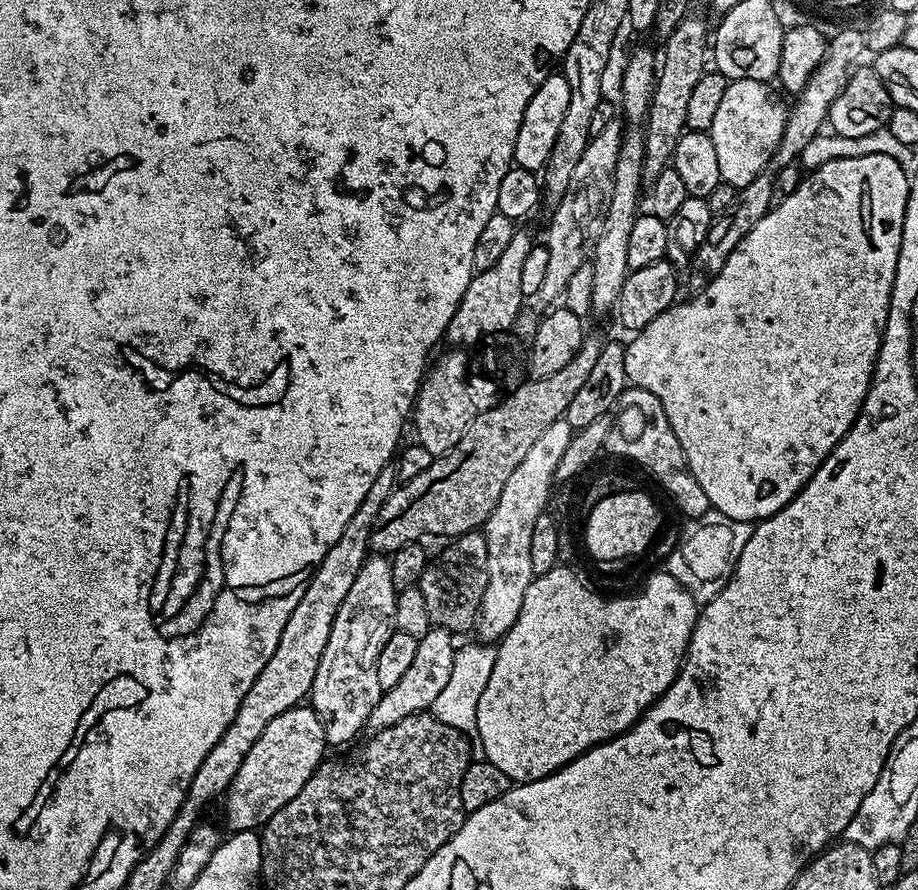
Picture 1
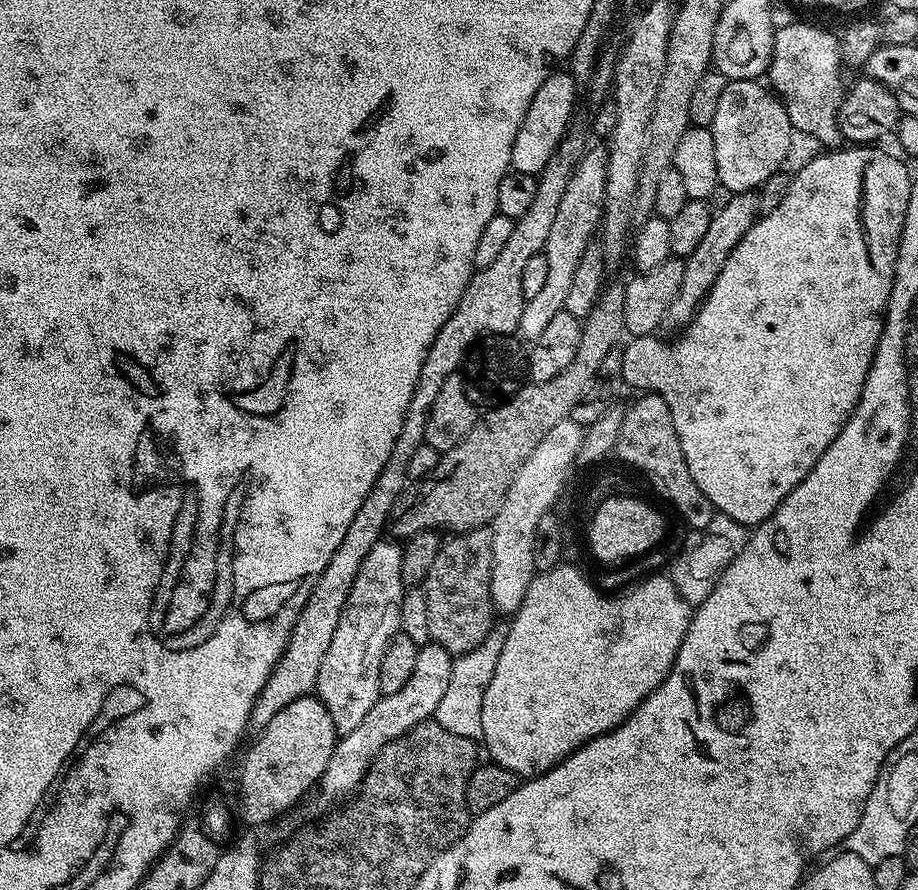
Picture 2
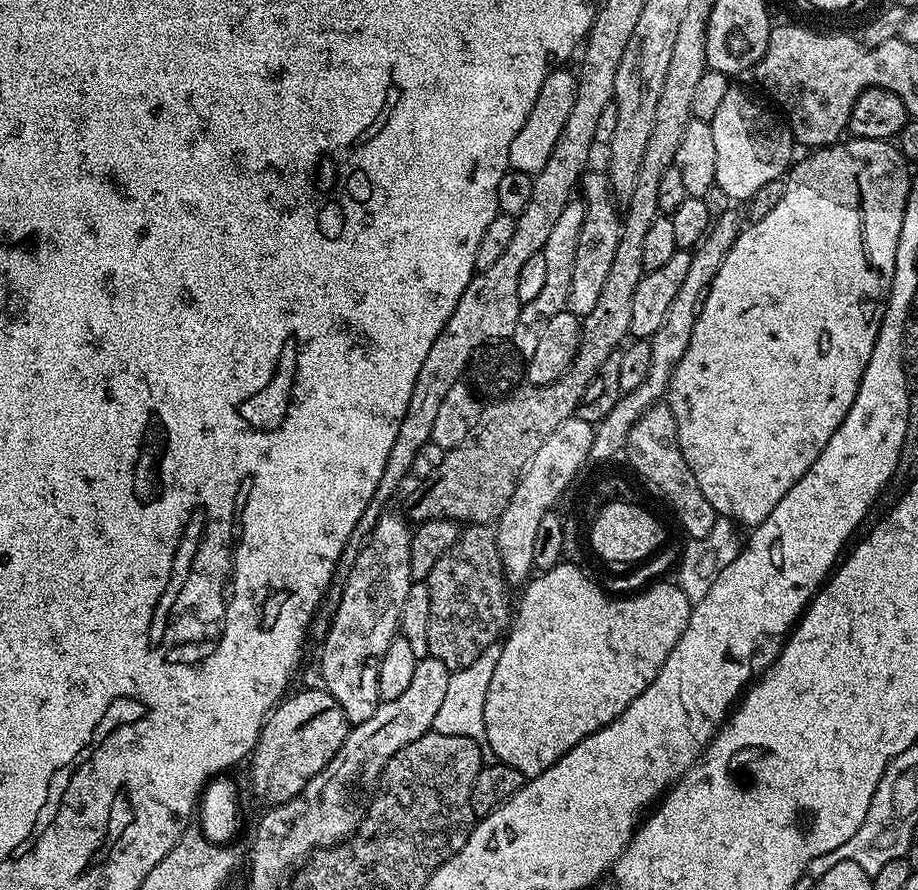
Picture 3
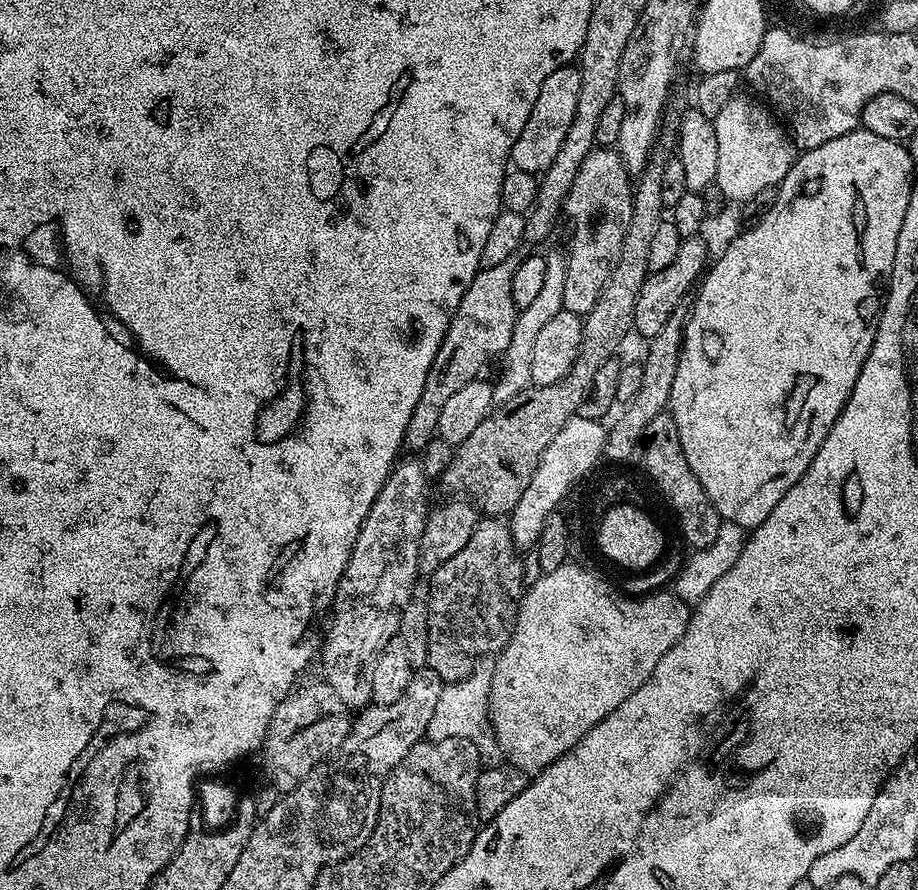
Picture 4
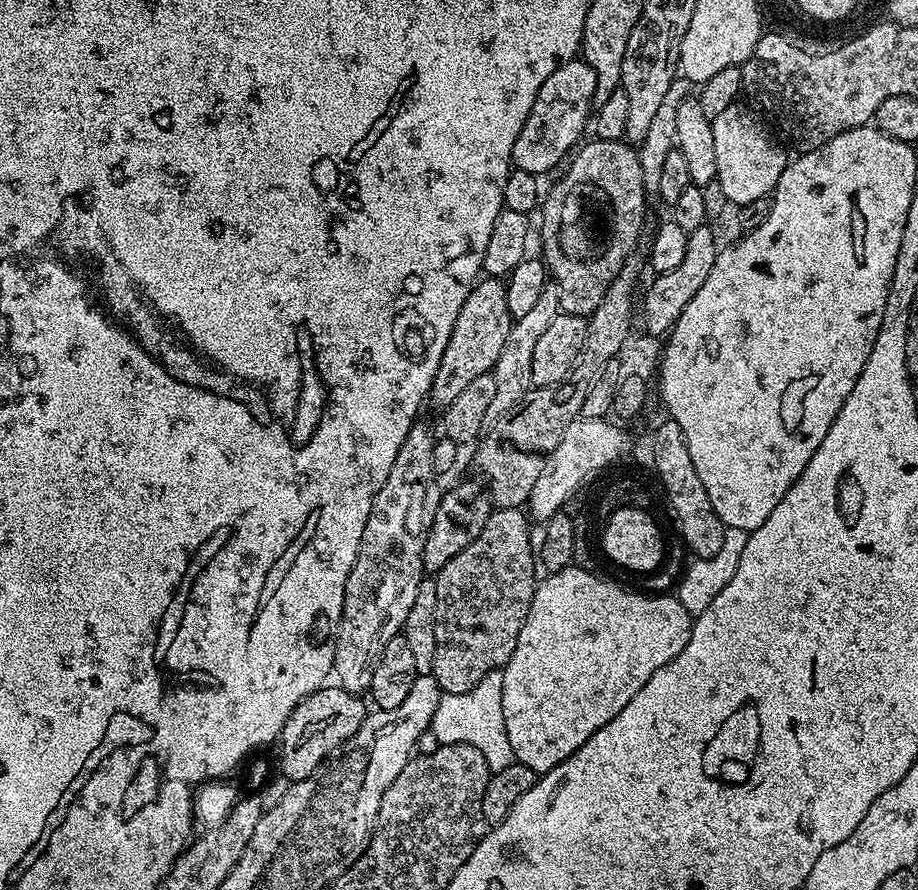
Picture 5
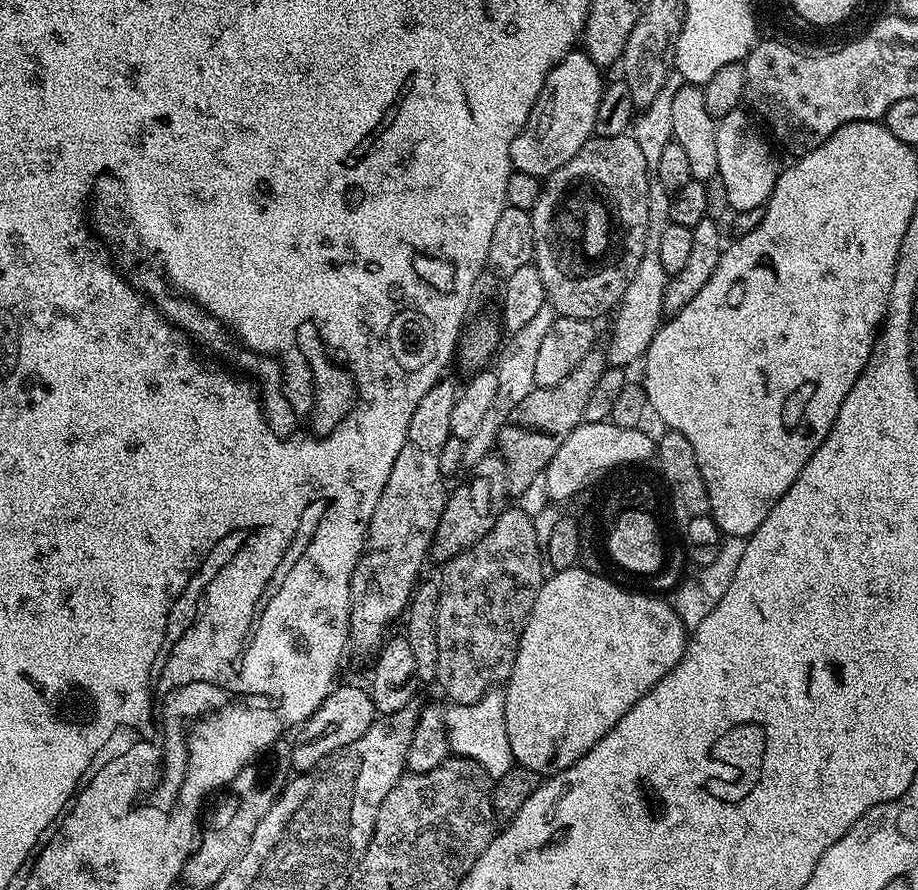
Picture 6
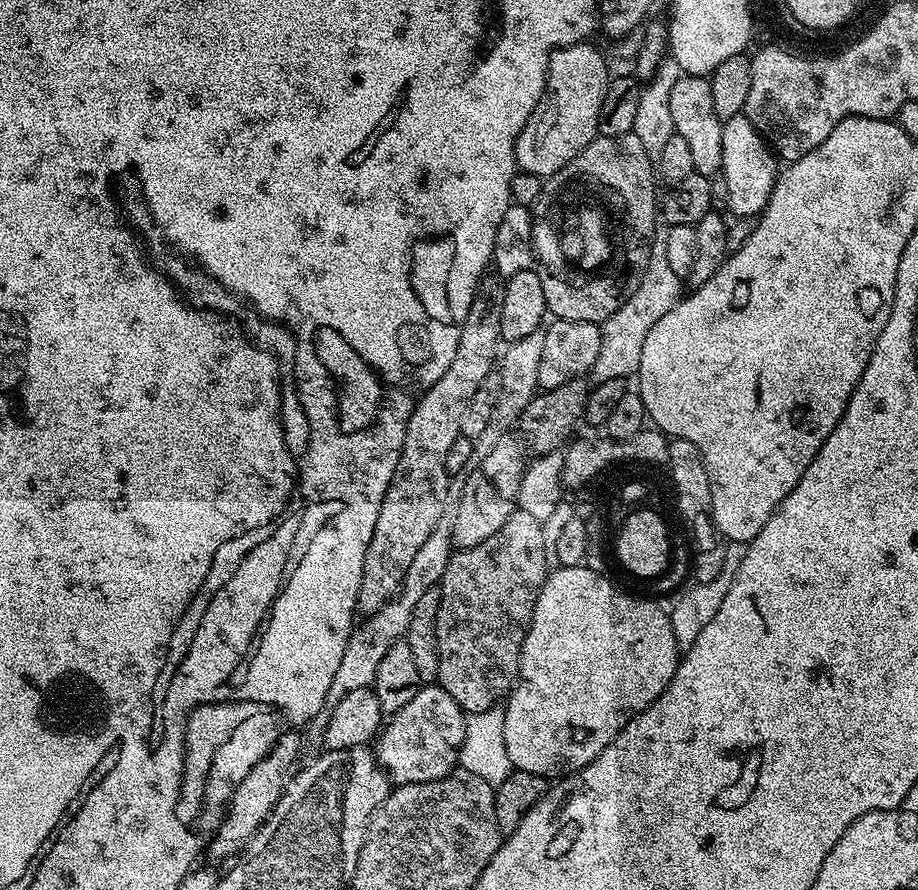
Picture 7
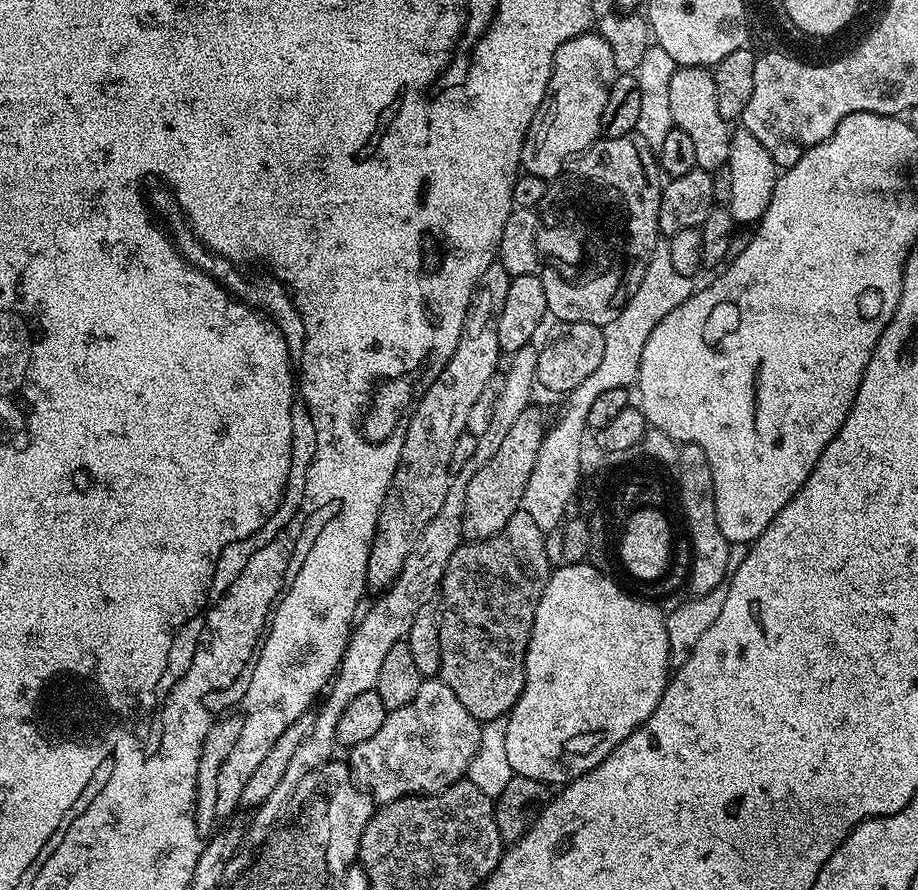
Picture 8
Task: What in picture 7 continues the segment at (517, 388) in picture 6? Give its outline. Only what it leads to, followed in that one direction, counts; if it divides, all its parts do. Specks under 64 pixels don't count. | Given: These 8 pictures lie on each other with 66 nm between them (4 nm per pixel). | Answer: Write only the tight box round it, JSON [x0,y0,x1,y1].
[450,331,543,490]

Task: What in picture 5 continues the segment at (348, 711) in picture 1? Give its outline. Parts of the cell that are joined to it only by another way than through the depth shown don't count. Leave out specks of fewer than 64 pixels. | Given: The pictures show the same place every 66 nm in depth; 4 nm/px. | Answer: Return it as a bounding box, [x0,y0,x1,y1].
[332,422,442,694]

